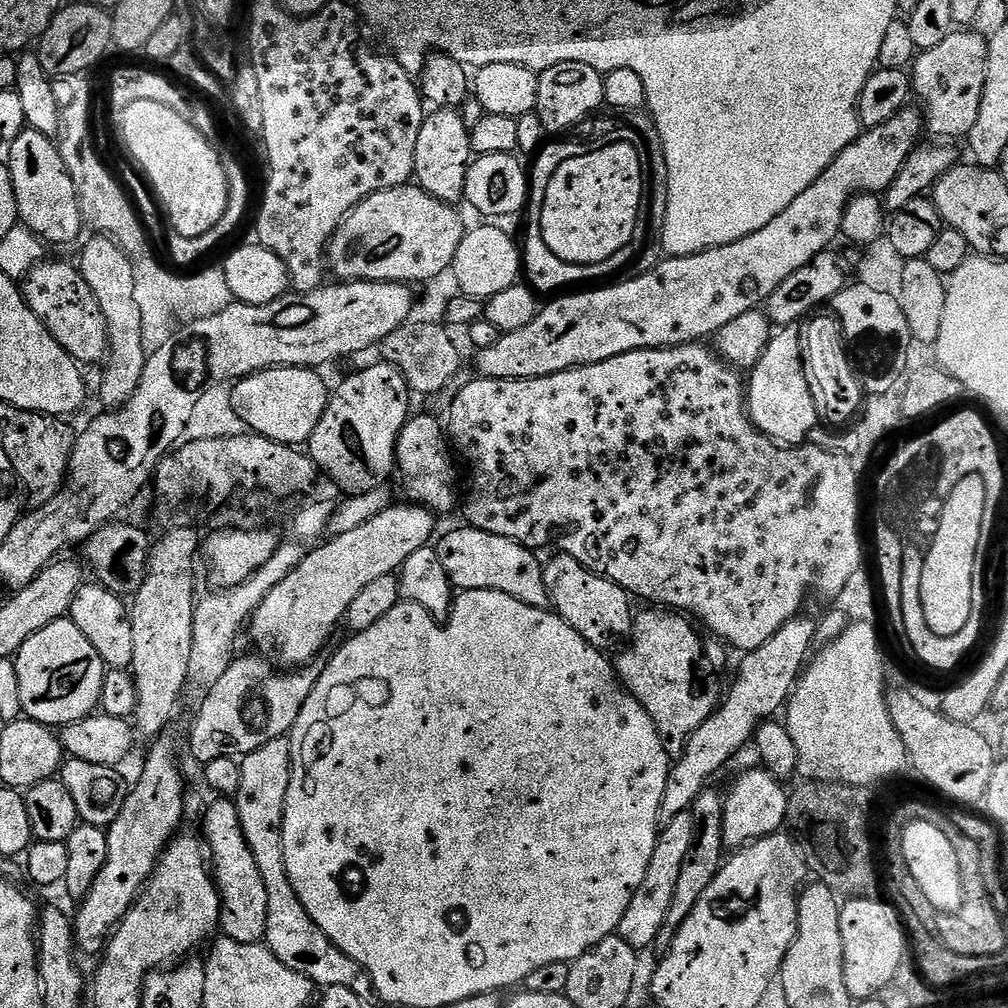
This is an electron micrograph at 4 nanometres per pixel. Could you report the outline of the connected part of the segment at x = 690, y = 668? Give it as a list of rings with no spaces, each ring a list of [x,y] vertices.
[[[672,610],[652,611],[656,612],[644,612],[641,616],[639,613],[633,619],[632,635],[619,653],[621,656],[615,657],[614,667],[620,683],[650,714],[654,726],[660,731],[666,754],[670,758],[677,758],[686,750],[688,737],[716,711],[722,700],[722,688],[720,692],[720,680],[716,677],[719,675],[708,662],[705,641],[700,641],[696,633],[697,625],[687,615]]]

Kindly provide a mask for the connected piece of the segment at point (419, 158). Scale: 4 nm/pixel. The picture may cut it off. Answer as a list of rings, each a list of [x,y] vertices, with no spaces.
[[[456,110],[429,111],[422,122],[422,130],[418,130],[418,146],[414,150],[415,183],[426,194],[453,206],[464,200],[466,174],[474,159],[472,138],[460,114]]]

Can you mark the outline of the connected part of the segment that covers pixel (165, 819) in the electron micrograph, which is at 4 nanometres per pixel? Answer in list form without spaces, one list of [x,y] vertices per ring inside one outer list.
[[[168,734],[161,735],[153,744],[156,745],[149,750],[136,785],[133,788],[131,785],[125,795],[122,814],[106,830],[106,866],[102,866],[98,878],[94,878],[94,886],[90,886],[84,899],[79,901],[77,908],[80,909],[74,912],[72,933],[81,953],[100,954],[107,948],[116,927],[143,892],[164,849],[177,835],[176,827],[184,816],[184,776],[176,761],[176,744]]]

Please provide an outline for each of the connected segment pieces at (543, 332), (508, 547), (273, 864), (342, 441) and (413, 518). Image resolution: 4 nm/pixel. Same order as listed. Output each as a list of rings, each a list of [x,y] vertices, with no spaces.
[[[911,110],[894,114],[877,128],[861,131],[860,137],[778,218],[766,222],[762,230],[754,230],[754,234],[746,234],[738,242],[730,242],[726,246],[711,248],[693,256],[673,256],[664,258],[657,268],[649,272],[641,271],[633,275],[631,280],[615,284],[609,288],[599,288],[593,292],[564,294],[552,298],[548,305],[541,307],[530,326],[522,326],[522,330],[505,332],[494,342],[494,346],[479,349],[476,355],[475,371],[486,380],[533,380],[539,376],[549,376],[565,372],[571,368],[580,368],[583,364],[597,364],[603,360],[614,358],[618,354],[637,352],[639,348],[676,348],[679,344],[694,344],[703,341],[703,336],[715,337],[717,332],[726,326],[726,322],[734,322],[741,314],[757,311],[790,274],[798,274],[802,266],[806,266],[818,254],[829,251],[832,243],[840,236],[840,227],[844,211],[853,196],[861,192],[882,194],[898,178],[898,170],[902,170],[902,162],[921,143],[920,132],[925,131],[926,120]]]
[[[471,526],[456,528],[441,538],[435,545],[438,558],[442,558],[442,567],[450,578],[453,589],[469,592],[470,590],[498,590],[510,594],[526,606],[548,608],[550,601],[544,581],[544,564],[537,553],[524,544],[498,534],[486,534]]]
[[[287,739],[271,740],[249,756],[240,760],[240,785],[234,797],[238,810],[238,818],[242,826],[242,834],[246,834],[246,842],[254,854],[254,862],[258,862],[258,871],[262,874],[262,882],[266,882],[266,934],[264,940],[268,949],[273,952],[290,970],[298,970],[298,974],[312,981],[313,985],[353,987],[356,984],[358,965],[338,946],[326,938],[326,934],[306,914],[306,906],[294,894],[294,886],[290,886],[290,878],[286,874],[286,858],[284,857],[284,807],[286,806],[286,790],[290,786],[292,773],[292,745]]]
[[[395,363],[372,364],[353,376],[348,376],[328,397],[328,405],[318,422],[314,426],[314,434],[306,445],[307,455],[321,473],[324,472],[341,488],[342,493],[349,497],[366,494],[375,488],[383,488],[389,482],[388,475],[392,476],[397,467],[396,445],[399,442],[400,432],[410,419],[408,412],[408,396],[410,389],[404,376]]]
[[[400,502],[400,505],[389,506],[384,512],[378,514],[376,517],[371,518],[368,522],[363,522],[362,526],[353,531],[347,531],[346,534],[341,536],[333,536],[328,540],[329,544],[324,544],[321,548],[312,548],[307,553],[304,561],[298,567],[293,570],[288,577],[282,579],[282,582],[274,586],[272,590],[264,597],[263,602],[257,606],[256,611],[252,613],[250,619],[250,627],[252,626],[252,636],[256,639],[256,644],[265,653],[277,652],[280,655],[280,660],[284,664],[304,664],[300,666],[308,666],[312,659],[323,650],[328,644],[328,639],[332,636],[332,631],[336,628],[336,623],[343,621],[348,615],[350,610],[350,602],[354,602],[354,598],[358,598],[358,594],[362,594],[362,590],[366,590],[366,586],[370,586],[370,582],[374,582],[377,578],[383,576],[390,576],[399,573],[400,567],[406,562],[406,558],[410,558],[410,554],[414,554],[414,550],[422,550],[423,548],[429,547],[430,541],[428,540],[432,536],[432,531],[436,528],[437,517],[432,512],[428,511],[427,508],[421,507],[418,504]]]

